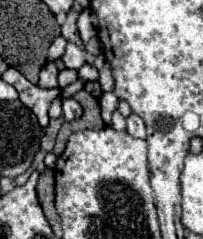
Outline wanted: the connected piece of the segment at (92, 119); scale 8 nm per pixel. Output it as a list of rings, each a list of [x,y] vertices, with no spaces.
[[[81,89],[81,91],[75,93],[73,97],[81,103],[81,107],[83,107],[83,117],[77,119],[77,121],[71,121],[71,123],[65,121],[63,127],[59,129],[57,143],[55,143],[55,147],[53,147],[53,153],[55,153],[57,157],[63,153],[65,143],[67,143],[67,139],[69,139],[69,135],[71,135],[73,131],[81,131],[81,129],[103,129],[103,127],[105,127],[105,123],[103,123],[103,119],[101,119],[99,101],[97,101],[91,93],[87,93],[85,89]]]

